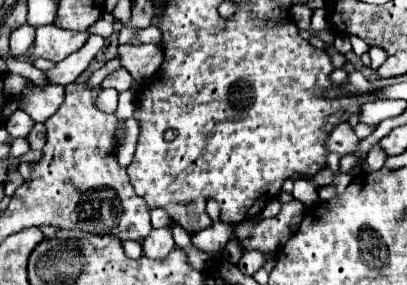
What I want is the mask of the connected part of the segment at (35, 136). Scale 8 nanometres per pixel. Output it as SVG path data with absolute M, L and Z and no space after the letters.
M35 123L33 131L27 135L27 139L29 139L29 143L31 143L31 149L43 149L43 145L45 145L45 135L47 135L45 123Z

